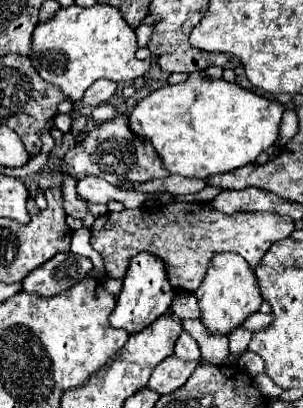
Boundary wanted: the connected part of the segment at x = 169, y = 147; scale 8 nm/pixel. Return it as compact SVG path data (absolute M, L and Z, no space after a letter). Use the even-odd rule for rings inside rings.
M194 71L188 75L184 83L172 87L166 85L144 97L130 115L130 127L136 135L152 141L158 155L162 157L164 167L168 167L170 173L206 179L208 175L226 173L244 167L248 163L254 163L262 151L266 151L276 143L282 113L284 113L284 105L278 101L266 99L236 83L226 82L223 78L211 79L204 71Z

